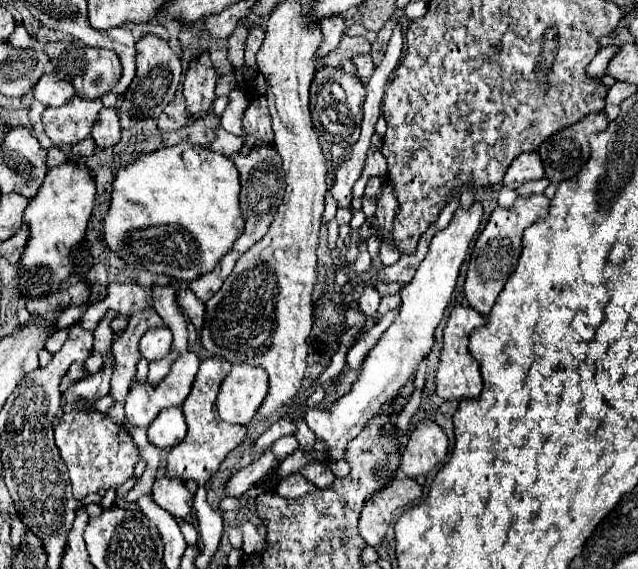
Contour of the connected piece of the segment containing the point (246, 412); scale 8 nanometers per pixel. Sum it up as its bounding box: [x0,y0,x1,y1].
[217,365,267,425]

